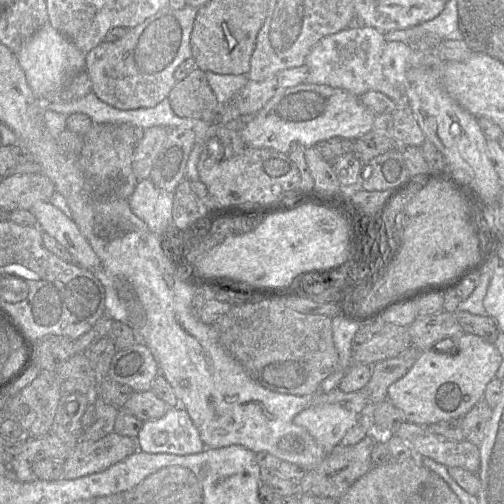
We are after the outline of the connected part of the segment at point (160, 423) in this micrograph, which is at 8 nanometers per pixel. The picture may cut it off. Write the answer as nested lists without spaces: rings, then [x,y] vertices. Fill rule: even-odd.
[[[181,406],[171,407],[161,418],[144,421],[136,437],[140,451],[189,455],[206,447],[187,411]]]

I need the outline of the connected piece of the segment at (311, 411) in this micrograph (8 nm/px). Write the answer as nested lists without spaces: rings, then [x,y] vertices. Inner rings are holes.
[[[309,404],[294,417],[294,423],[304,427],[325,449],[339,445],[346,432],[358,420],[358,415],[337,404]]]

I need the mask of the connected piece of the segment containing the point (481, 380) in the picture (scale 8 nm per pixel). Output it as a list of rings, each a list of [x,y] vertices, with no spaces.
[[[462,333],[455,339],[455,352],[422,351],[408,372],[388,387],[387,399],[400,409],[408,422],[430,426],[451,418],[462,418],[481,399],[487,384],[495,378],[502,357],[493,343],[470,333]]]

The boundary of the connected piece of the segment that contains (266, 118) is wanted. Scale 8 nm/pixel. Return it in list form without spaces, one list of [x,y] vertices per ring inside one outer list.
[[[301,83],[277,92],[239,132],[250,147],[289,153],[295,145],[313,147],[332,137],[357,139],[372,130],[375,117],[358,96],[348,91],[324,84]]]

